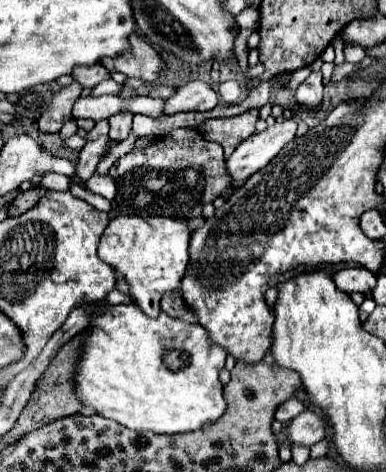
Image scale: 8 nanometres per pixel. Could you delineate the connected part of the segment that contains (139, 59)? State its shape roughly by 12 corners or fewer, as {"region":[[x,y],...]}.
{"region":[[135,32],[129,52],[99,60],[109,72],[153,82],[165,68]]}

